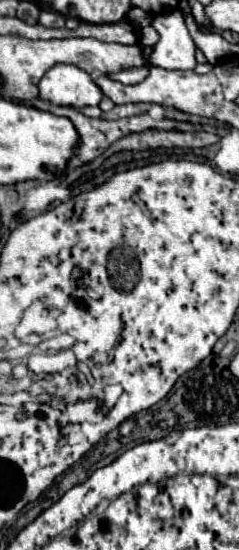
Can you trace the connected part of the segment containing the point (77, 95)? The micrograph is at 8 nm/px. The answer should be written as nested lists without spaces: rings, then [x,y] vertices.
[[[72,64],[52,66],[38,84],[38,96],[56,106],[98,106],[102,90],[90,74]]]

